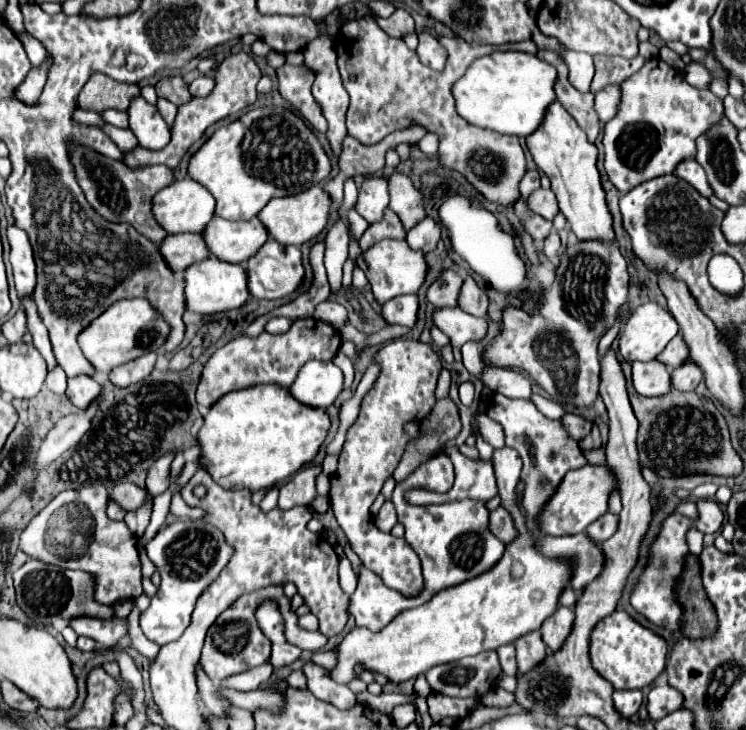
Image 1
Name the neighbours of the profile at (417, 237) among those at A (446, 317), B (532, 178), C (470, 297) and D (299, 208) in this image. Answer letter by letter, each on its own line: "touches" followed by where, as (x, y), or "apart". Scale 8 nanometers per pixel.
A: apart
B: apart
C: apart
D: apart

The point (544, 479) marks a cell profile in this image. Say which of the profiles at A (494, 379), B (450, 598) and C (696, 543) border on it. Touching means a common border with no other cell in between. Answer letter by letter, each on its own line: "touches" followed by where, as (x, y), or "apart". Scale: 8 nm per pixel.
A: touches (510, 397)
B: touches (526, 522)
C: apart

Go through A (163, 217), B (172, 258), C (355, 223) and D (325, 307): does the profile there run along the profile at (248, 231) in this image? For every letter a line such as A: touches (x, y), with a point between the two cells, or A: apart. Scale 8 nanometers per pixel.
A: touches (208, 223)
B: touches (205, 244)
C: apart
D: apart

